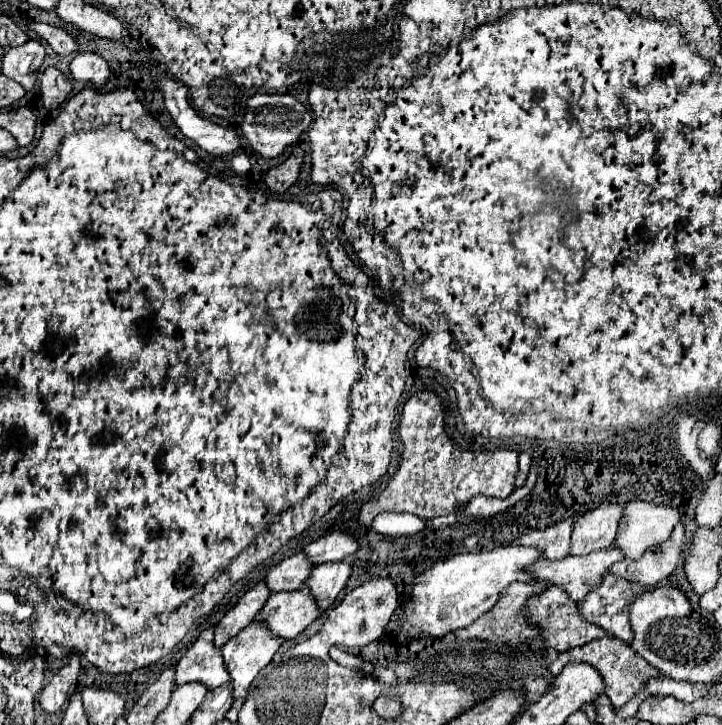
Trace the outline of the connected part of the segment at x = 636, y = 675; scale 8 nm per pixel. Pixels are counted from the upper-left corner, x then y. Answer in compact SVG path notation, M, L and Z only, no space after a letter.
M602 637L602 639L594 639L590 643L586 643L584 647L576 647L571 649L570 653L559 653L558 657L548 665L548 670L552 676L558 675L561 670L570 661L586 661L590 665L594 665L606 683L606 695L610 697L612 705L616 705L618 709L624 707L650 679L660 679L664 677L656 667L652 667L642 655L638 655L628 643L622 643L620 639L614 637Z

